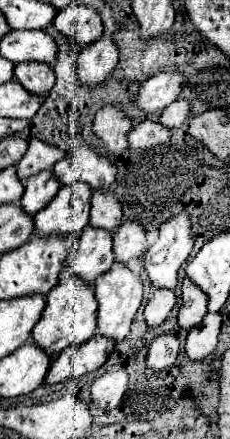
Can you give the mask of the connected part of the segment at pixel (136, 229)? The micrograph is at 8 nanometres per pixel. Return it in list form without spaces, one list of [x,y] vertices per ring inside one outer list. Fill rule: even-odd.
[[[126,220],[114,232],[114,254],[116,262],[128,262],[130,258],[138,258],[148,250],[146,230],[140,222]]]

